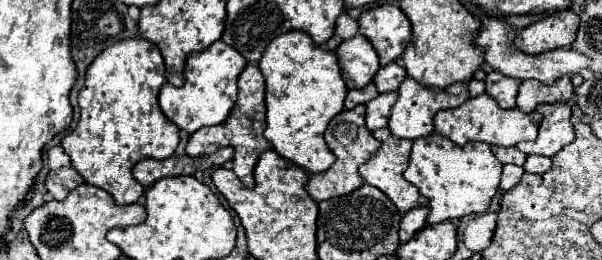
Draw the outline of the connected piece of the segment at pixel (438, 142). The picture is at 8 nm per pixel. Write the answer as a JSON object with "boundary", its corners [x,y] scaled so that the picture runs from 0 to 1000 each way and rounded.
{"boundary":[[[728,508],[688,538],[681,631],[671,654],[671,685],[681,708],[694,715],[698,746],[711,762],[714,785],[711,862],[761,846],[777,823],[807,815],[817,754],[827,731],[831,669],[834,669],[834,623],[821,608],[814,554],[777,546],[774,562],[757,562]]]}

